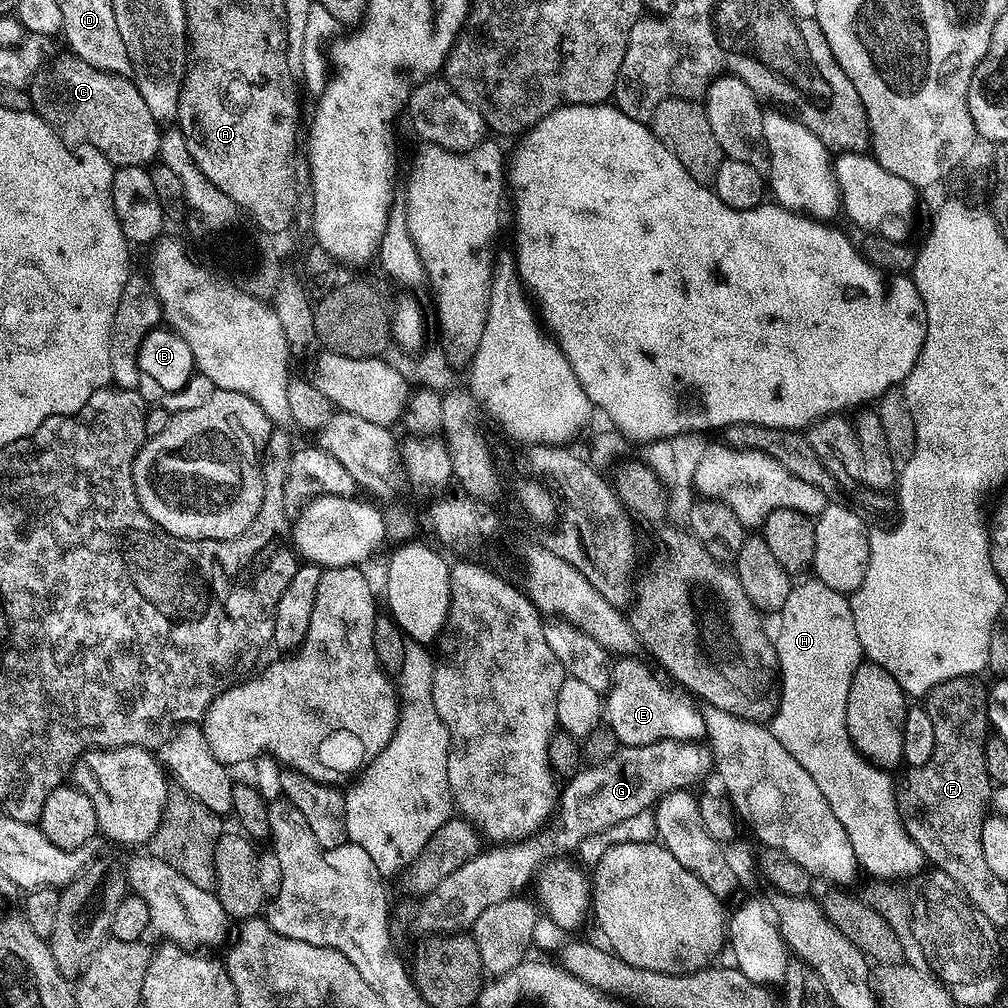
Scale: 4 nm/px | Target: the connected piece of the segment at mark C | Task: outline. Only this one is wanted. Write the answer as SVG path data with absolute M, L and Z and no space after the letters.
M67 59L58 61L53 72L45 71L32 81L30 95L33 109L65 141L97 148L116 168L151 165L160 155L162 128L154 114L150 114L135 83L123 76L98 70L81 60Z

